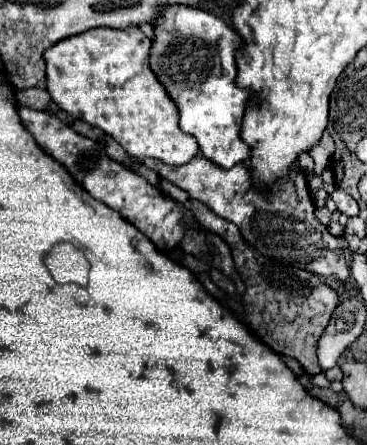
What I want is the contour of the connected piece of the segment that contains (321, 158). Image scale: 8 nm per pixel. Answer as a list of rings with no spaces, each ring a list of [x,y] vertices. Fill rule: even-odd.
[[[325,133],[325,135],[321,137],[321,143],[319,143],[311,153],[309,153],[309,155],[313,157],[313,161],[315,161],[313,175],[321,175],[321,173],[323,173],[323,167],[331,161],[333,151],[335,151],[333,139],[331,139],[331,135],[329,135],[329,133]]]

